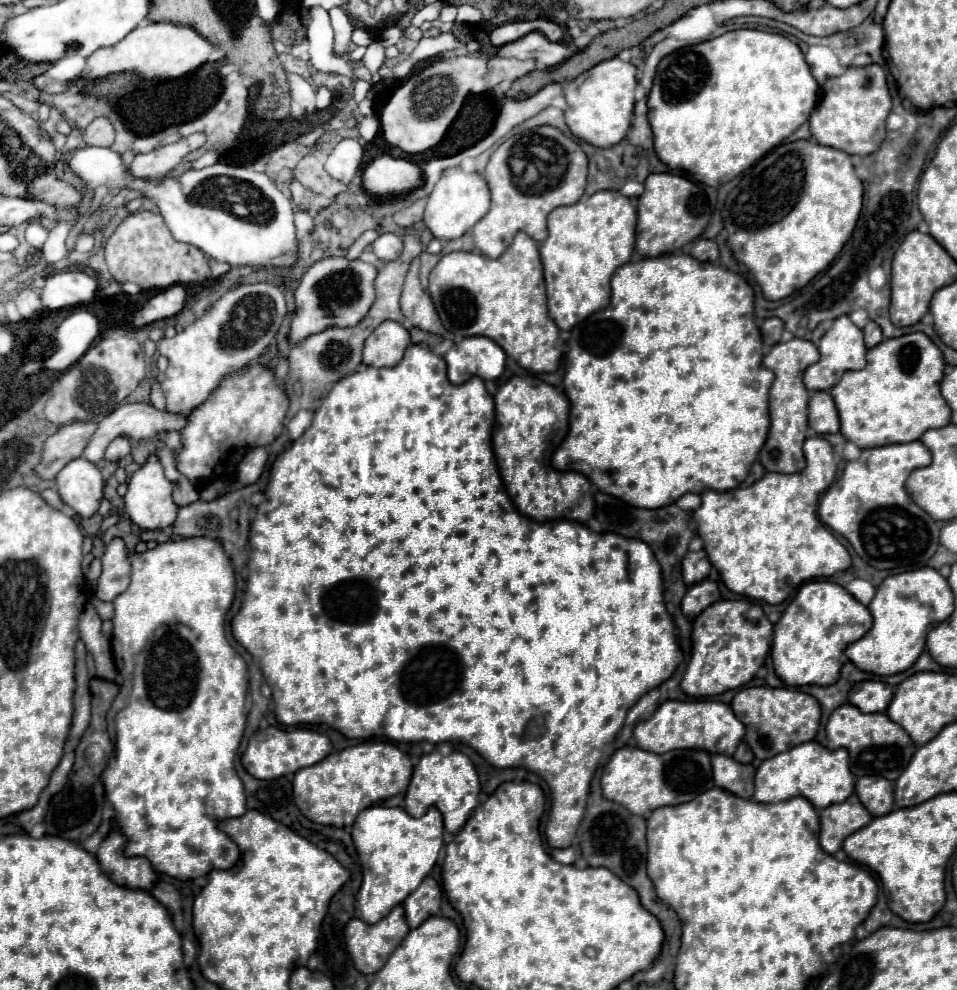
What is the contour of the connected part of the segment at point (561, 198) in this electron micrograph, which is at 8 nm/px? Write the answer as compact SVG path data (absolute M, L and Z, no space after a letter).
M537 126L533 130L507 138L489 158L485 180L491 190L489 212L473 226L471 234L477 250L487 258L497 258L513 242L517 232L527 232L533 240L547 238L547 216L559 206L575 204L587 184L587 156L573 138L567 138L553 126Z

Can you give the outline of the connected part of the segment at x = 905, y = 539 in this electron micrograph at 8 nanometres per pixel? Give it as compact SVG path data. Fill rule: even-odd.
M919 440L861 450L861 456L849 462L841 478L823 494L819 504L821 522L847 538L855 552L879 570L915 570L925 566L939 546L941 524L913 502L905 490L905 480L915 468L929 464L931 452Z

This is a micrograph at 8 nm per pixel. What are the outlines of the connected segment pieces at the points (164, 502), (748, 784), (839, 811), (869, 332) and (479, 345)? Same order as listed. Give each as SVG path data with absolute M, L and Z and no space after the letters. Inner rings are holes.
M157 452L149 454L147 462L131 476L129 480L129 490L125 494L125 514L129 520L143 528L143 530L155 530L155 528L167 528L175 522L177 518L177 506L171 498L171 482L163 474L163 466L159 462Z
M711 754L711 764L715 786L741 798L753 798L755 768L751 764L741 764L725 754Z
M855 794L841 804L831 804L829 808L819 810L819 818L819 842L827 854L835 854L847 836L851 836L853 832L857 832L873 820L873 816L865 812L865 806L857 800Z
M869 322L869 324L863 328L863 334L865 334L865 344L867 344L867 348L873 348L873 346L877 346L877 344L883 340L883 332L881 332L881 328L879 328L875 322Z
M487 336L463 338L445 354L449 380L453 384L463 384L471 376L499 380L505 370L505 360L503 348Z

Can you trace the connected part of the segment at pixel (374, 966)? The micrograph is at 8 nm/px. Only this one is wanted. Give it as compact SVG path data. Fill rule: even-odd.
M395 906L383 920L379 920L377 924L365 924L359 918L349 920L349 924L345 926L345 942L347 942L347 952L353 958L353 964L359 972L363 974L375 974L385 960L391 956L391 952L397 948L397 944L401 944L401 940L407 936L409 926L405 920L405 910L403 906Z

